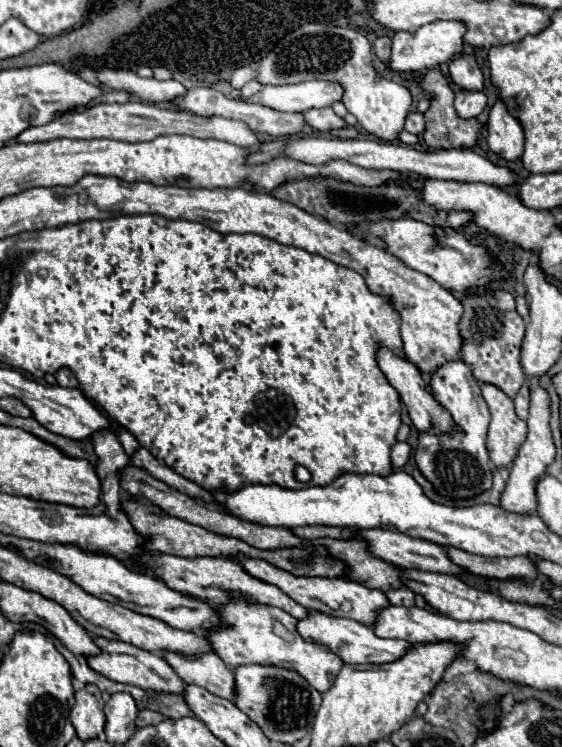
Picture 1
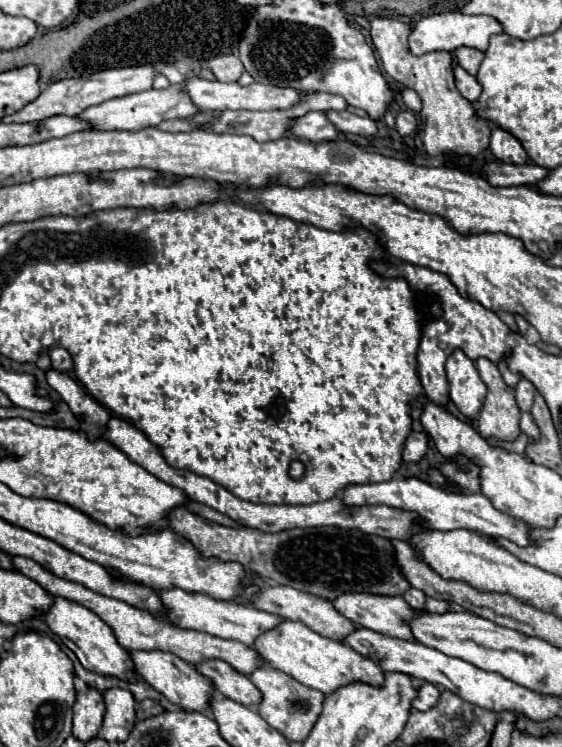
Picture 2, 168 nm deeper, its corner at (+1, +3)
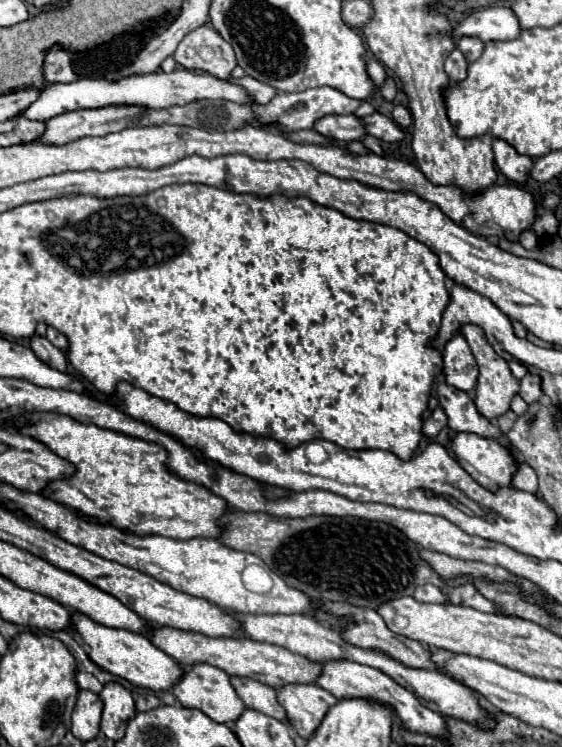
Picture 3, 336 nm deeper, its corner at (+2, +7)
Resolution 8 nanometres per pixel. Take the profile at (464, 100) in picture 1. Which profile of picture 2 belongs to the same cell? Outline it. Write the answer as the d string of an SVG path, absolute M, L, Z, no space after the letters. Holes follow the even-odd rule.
M454 65L454 83L456 83L456 89L470 101L470 103L476 103L480 93L482 93L482 87L480 83L476 81L476 77L472 77L468 71L464 71L460 65Z

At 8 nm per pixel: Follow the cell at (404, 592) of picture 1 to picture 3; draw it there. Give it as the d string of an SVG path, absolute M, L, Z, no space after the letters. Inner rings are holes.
M431 583L417 587L415 593L413 593L413 597L417 601L421 601L421 603L447 603L447 597L441 593L441 589L435 587L435 585L431 585Z

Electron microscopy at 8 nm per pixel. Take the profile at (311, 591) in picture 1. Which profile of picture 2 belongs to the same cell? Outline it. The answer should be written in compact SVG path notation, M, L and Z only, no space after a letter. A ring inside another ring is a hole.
M344 593L332 603L342 615L352 619L360 627L372 629L382 635L416 641L410 631L410 621L422 611L412 609L402 597Z

